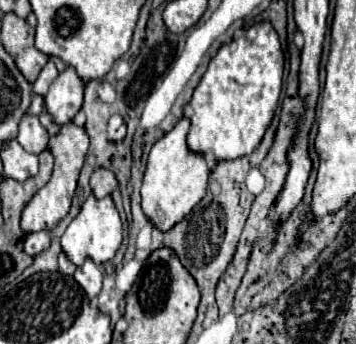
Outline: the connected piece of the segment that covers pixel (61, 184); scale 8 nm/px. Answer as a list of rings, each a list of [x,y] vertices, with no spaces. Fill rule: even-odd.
[[[73,121],[65,123],[65,125],[61,125],[59,133],[49,139],[49,149],[51,149],[51,153],[55,157],[53,175],[51,175],[49,183],[35,193],[35,197],[27,203],[27,207],[25,207],[23,215],[21,215],[21,229],[25,233],[41,231],[45,227],[53,229],[69,213],[71,199],[73,199],[77,179],[79,179],[79,171],[83,167],[83,161],[85,161],[85,155],[87,155],[87,149],[89,149],[89,135],[87,135],[85,127],[79,127]]]

